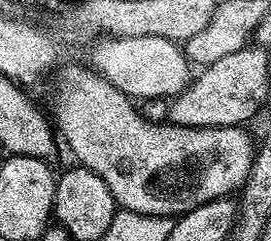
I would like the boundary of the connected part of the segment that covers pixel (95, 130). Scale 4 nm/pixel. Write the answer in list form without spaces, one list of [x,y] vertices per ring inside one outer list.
[[[76,63],[62,67],[55,72],[56,80],[52,83],[51,118],[59,138],[68,142],[76,158],[73,160],[106,181],[106,189],[110,189],[117,208],[143,215],[179,217],[206,201],[231,196],[243,188],[252,172],[254,158],[254,147],[244,143],[243,126],[177,127],[171,121],[149,123],[129,95],[122,93],[122,89],[115,87],[99,71],[88,65],[79,67]]]

